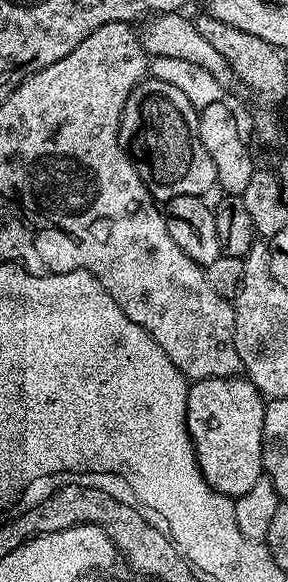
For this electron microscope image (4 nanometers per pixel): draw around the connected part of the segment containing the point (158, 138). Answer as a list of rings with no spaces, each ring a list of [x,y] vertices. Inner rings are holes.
[[[152,77],[142,79],[123,105],[119,125],[121,145],[132,159],[139,177],[158,201],[188,195],[204,196],[205,191],[214,190],[217,174],[199,137],[198,114],[198,108],[187,101],[180,89]]]

